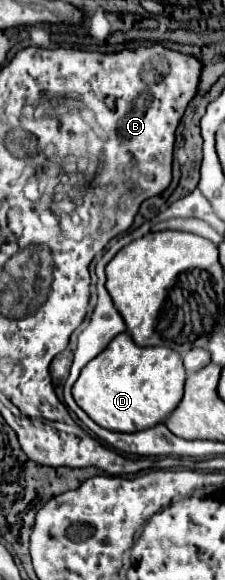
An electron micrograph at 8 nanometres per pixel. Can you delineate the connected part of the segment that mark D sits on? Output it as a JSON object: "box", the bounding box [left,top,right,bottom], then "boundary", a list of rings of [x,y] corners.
{"box":[73,333,185,433],"boundary":[[[129,333],[117,335],[81,371],[73,397],[81,409],[109,431],[135,433],[163,423],[183,397],[185,369],[181,355],[169,347],[139,347]]]}

